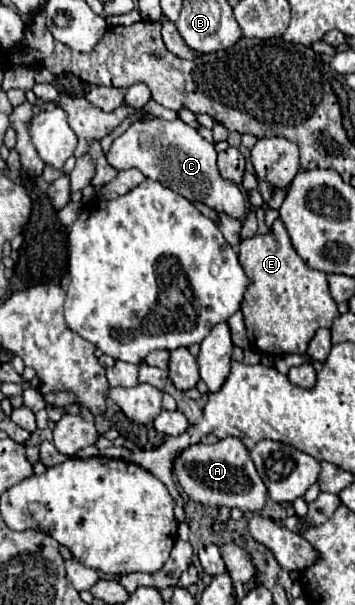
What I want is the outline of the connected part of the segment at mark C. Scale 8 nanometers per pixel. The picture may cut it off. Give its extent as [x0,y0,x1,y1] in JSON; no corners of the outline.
[106,119,246,219]

